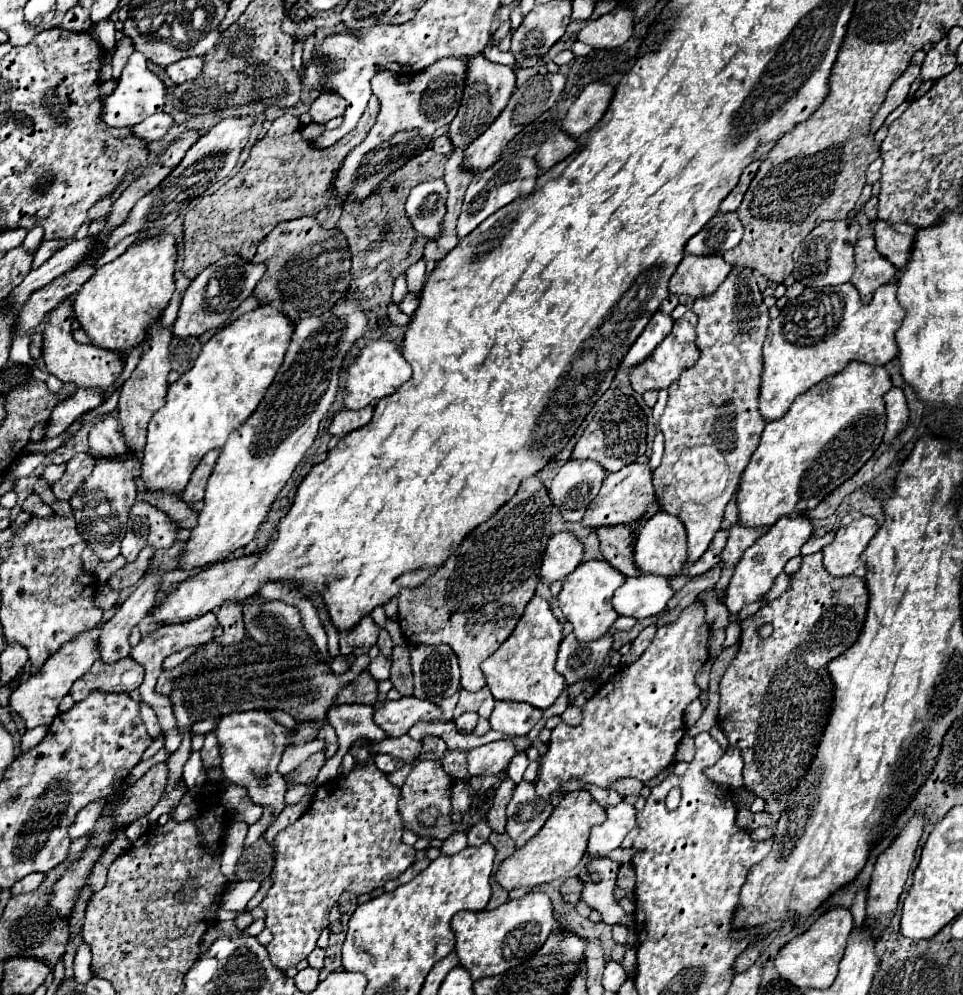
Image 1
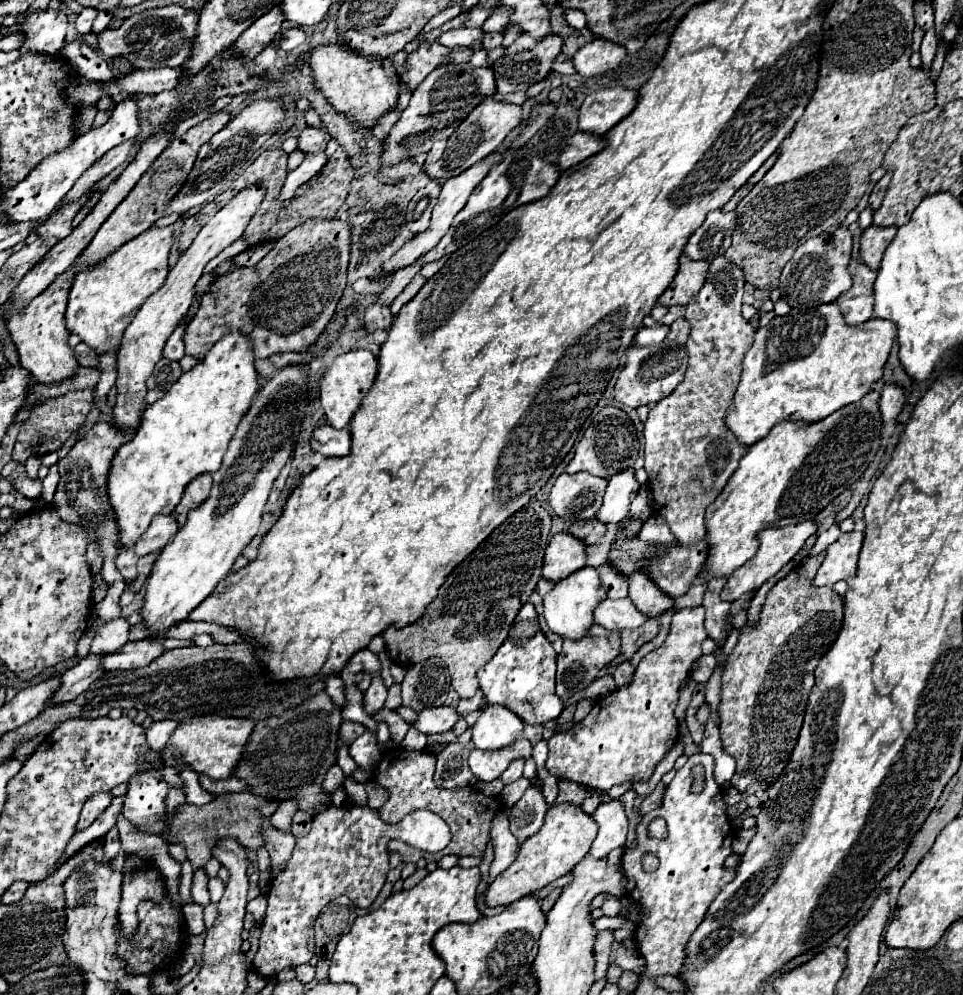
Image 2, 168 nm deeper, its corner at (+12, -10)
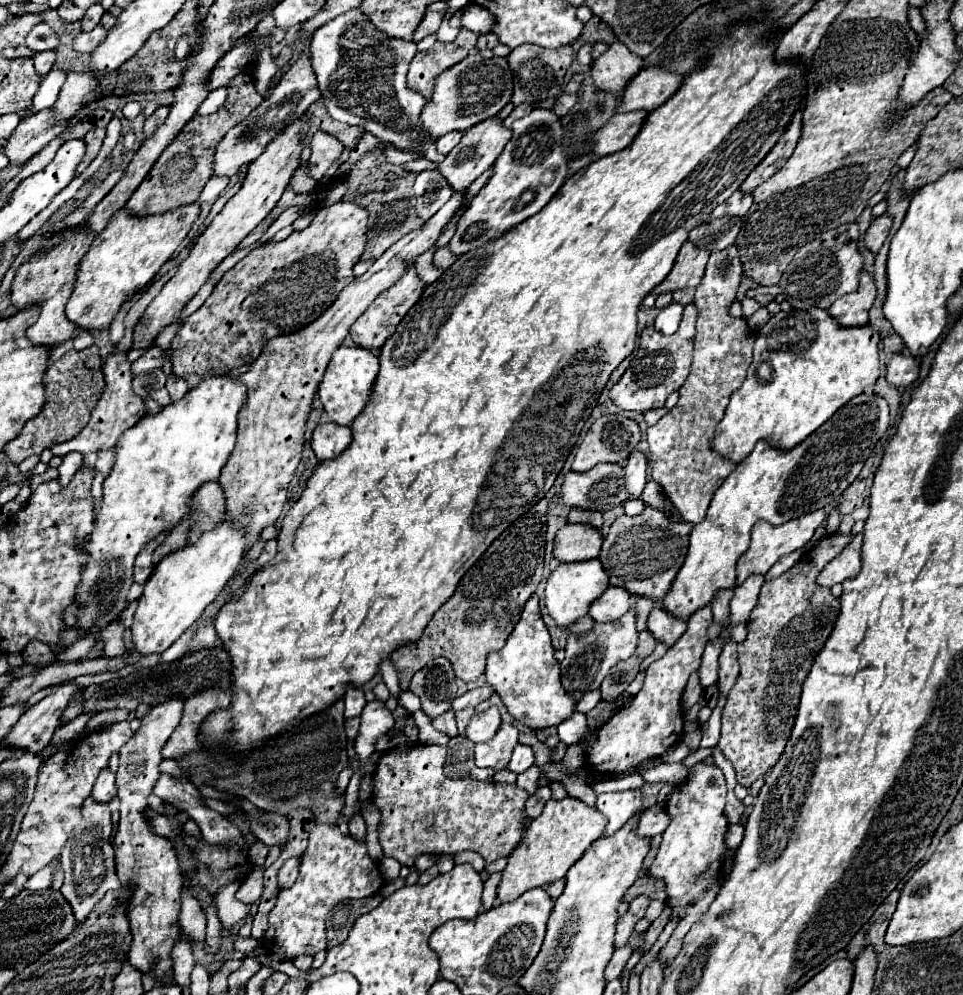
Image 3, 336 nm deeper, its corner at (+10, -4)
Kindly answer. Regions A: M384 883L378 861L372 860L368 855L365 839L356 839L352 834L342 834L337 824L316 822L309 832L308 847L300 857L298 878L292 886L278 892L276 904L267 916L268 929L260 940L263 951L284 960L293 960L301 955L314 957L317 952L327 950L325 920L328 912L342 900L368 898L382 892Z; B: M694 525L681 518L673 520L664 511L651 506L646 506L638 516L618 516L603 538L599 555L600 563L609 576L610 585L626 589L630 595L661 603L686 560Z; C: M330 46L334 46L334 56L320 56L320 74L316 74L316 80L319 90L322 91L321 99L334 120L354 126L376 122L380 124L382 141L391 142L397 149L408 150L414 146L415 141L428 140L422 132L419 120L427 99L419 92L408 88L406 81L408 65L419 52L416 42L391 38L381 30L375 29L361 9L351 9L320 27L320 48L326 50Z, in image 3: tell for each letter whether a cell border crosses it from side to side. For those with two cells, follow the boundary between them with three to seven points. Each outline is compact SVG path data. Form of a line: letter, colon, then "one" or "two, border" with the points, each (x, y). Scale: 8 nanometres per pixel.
A: one
B: one
C: one

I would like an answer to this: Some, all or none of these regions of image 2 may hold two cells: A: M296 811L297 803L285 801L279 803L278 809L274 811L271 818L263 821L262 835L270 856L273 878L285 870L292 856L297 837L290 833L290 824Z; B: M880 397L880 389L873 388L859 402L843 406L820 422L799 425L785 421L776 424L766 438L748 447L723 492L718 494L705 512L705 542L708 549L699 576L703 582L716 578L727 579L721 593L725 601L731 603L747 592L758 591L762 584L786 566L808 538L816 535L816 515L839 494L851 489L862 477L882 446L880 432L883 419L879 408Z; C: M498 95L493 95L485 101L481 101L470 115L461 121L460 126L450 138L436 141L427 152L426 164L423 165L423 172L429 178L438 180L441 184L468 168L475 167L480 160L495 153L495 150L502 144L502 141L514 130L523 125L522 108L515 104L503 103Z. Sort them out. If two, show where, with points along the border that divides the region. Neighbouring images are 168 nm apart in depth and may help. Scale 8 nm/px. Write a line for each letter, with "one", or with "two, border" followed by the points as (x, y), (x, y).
A: two, border (269, 818), (269, 823), (273, 827), (289, 833)
B: two, border (814, 521), (807, 520), (782, 527), (765, 527), (756, 535), (757, 549), (726, 578)
C: two, border (447, 139), (446, 149), (441, 157), (435, 162), (426, 164)

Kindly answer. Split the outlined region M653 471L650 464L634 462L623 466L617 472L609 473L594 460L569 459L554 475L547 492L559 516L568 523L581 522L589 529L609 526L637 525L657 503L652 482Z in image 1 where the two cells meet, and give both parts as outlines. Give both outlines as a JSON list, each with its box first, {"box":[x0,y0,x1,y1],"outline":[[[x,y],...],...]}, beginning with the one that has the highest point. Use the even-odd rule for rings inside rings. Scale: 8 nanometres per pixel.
[{"box":[547,459,608,522],"outline":[[[569,459],[547,487],[549,501],[565,521],[579,522],[608,473],[594,460]]]},{"box":[579,462,657,529],"outline":[[[634,462],[623,466],[617,472],[608,473],[601,482],[600,491],[596,498],[592,499],[586,512],[579,522],[589,529],[600,529],[609,526],[637,525],[644,520],[651,511],[651,506],[657,503],[652,482],[653,471],[650,464]]]}]

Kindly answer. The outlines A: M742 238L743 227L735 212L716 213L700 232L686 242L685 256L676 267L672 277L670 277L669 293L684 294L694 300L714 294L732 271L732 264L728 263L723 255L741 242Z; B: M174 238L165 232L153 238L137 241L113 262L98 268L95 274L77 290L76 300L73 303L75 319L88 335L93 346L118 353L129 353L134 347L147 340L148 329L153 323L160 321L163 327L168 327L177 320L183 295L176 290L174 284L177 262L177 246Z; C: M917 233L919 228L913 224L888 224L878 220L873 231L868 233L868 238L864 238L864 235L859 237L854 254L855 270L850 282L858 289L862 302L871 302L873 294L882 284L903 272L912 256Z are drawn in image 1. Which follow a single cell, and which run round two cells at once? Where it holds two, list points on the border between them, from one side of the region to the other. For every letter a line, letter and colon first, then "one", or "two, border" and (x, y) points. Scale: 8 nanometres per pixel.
A: two, border (685, 254), (708, 255), (717, 253), (722, 255)
B: two, border (176, 290), (169, 298), (159, 320)
C: two, border (871, 232), (875, 247), (888, 258), (898, 273)

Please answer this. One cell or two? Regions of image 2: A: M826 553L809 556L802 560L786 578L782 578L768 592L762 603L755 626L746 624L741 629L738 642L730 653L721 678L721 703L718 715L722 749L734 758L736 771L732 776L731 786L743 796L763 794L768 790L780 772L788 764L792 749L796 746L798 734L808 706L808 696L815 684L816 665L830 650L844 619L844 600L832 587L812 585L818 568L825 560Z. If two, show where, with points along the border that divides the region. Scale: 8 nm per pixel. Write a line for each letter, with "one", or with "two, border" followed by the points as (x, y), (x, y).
A: one

